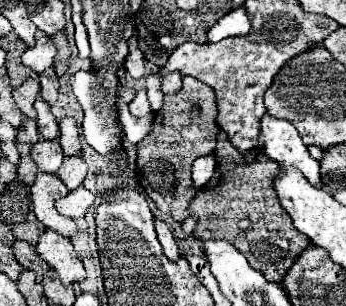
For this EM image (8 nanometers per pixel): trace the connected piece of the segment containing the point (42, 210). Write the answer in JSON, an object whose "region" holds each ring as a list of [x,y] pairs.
{"region":[[[43,171],[37,173],[35,183],[31,185],[31,201],[33,201],[35,217],[45,227],[49,227],[65,237],[71,237],[71,235],[75,235],[77,225],[73,223],[73,219],[59,215],[55,209],[55,197],[61,197],[67,193],[69,193],[69,189],[65,187],[65,183],[61,179],[57,179],[57,175],[43,173]]]}

